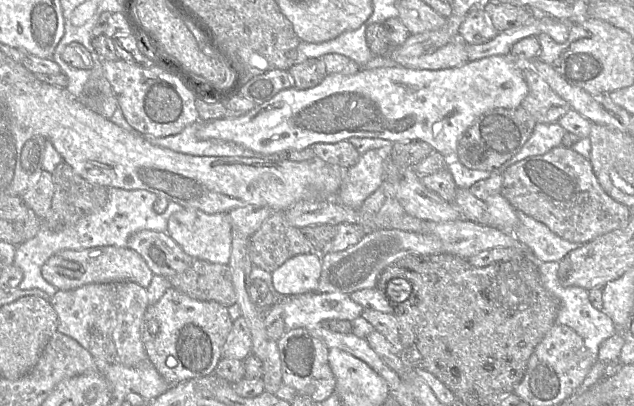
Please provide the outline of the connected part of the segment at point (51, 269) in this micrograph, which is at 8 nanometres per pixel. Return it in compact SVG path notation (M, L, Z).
M102 246L88 249L65 249L52 255L42 266L42 276L58 290L74 290L91 283L133 281L147 289L153 273L145 260L129 247Z

